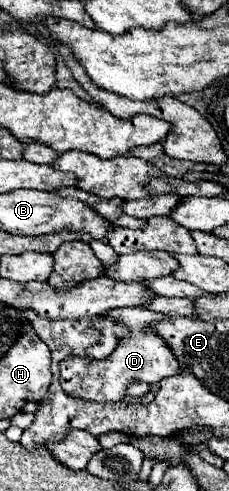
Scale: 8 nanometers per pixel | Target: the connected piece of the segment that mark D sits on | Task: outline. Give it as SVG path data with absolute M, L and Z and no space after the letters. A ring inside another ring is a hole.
M120 308L120 310L110 310L110 314L106 316L128 324L132 330L132 336L128 340L122 340L120 346L117 346L116 350L104 360L92 360L74 355L69 355L62 360L60 383L65 392L78 398L94 400L94 402L112 402L112 400L122 400L126 396L128 386L134 382L158 384L162 378L178 374L180 368L172 350L168 350L168 346L160 342L160 336L152 334L146 328L150 322L164 320L166 318L164 314L144 310L144 308Z

